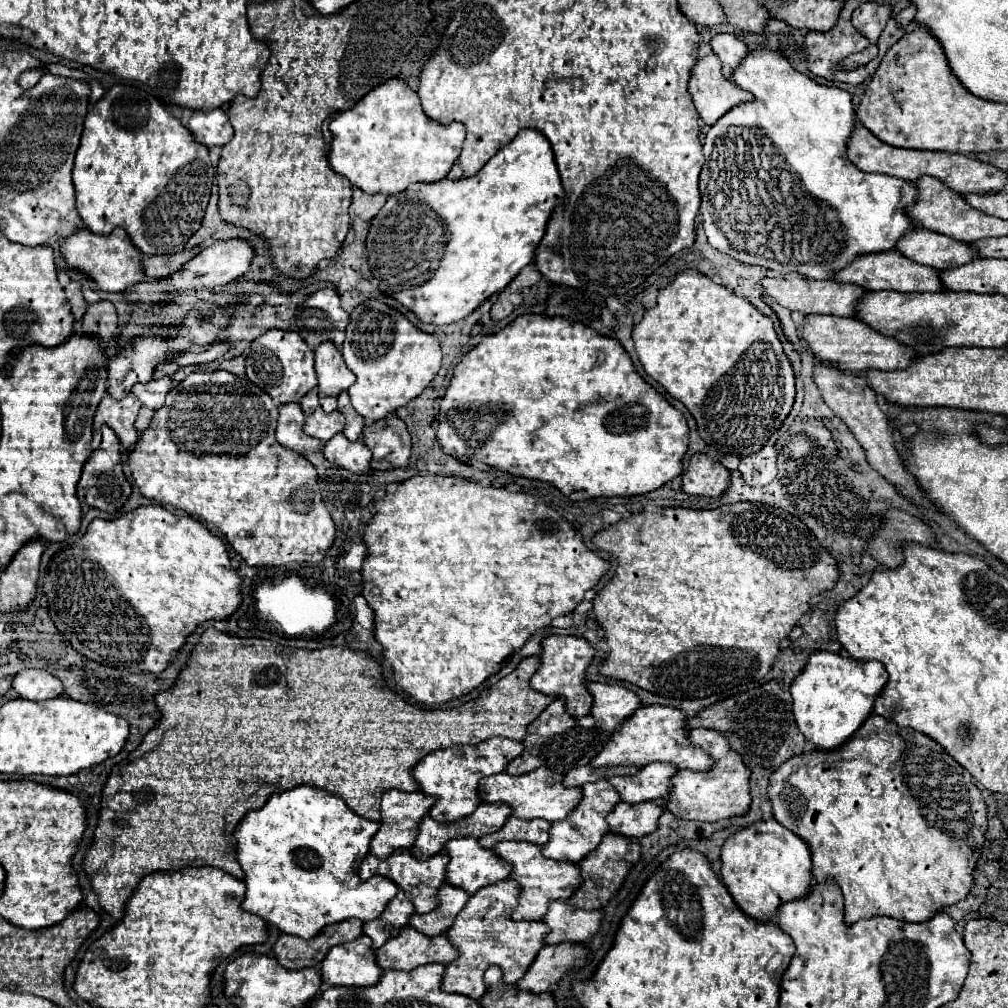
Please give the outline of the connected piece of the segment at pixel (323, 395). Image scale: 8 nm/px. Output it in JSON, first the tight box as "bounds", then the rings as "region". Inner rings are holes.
{"bounds":[314,341,356,413],"region":[[[332,341],[318,345],[318,349],[314,349],[314,355],[316,355],[320,407],[326,413],[332,413],[336,409],[338,395],[342,391],[346,391],[356,381],[356,377],[346,367],[342,353],[336,349],[336,345]]]}

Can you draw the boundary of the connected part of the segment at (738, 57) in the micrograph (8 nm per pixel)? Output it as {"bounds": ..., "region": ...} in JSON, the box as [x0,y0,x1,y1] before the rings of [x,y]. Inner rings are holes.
{"bounds":[710,33,748,79],"region":[[[720,33],[720,35],[714,35],[712,41],[710,41],[710,47],[714,51],[714,55],[720,59],[722,63],[722,75],[726,79],[732,79],[732,71],[734,71],[734,65],[738,61],[742,61],[742,57],[748,53],[748,47],[744,41],[740,41],[740,37],[736,35],[726,35],[726,33]]]}

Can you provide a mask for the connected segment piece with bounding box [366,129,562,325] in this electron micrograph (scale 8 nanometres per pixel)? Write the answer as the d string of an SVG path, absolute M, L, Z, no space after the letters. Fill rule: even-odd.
M524 129L516 135L516 139L506 145L504 149L500 149L482 169L478 175L468 177L468 179L458 179L458 181L450 181L450 179L442 179L438 183L414 183L410 185L404 193L392 195L388 197L386 205L380 209L380 213L370 221L370 231L366 237L366 249L368 249L368 265L372 271L372 277L378 281L378 287L384 295L394 297L396 301L400 301L400 305L404 305L408 311L412 311L422 323L432 323L432 325L448 325L454 321L460 321L464 317L468 317L482 301L486 301L490 295L504 291L504 287L518 275L518 271L526 265L530 265L534 259L534 249L538 247L538 241L542 237L542 229L546 229L546 221L550 219L550 213L554 211L554 205L558 205L558 201L562 199L562 185L560 185L560 175L558 169L554 165L554 153L550 149L550 143L546 141L546 137L542 137L542 133L538 133L536 129Z

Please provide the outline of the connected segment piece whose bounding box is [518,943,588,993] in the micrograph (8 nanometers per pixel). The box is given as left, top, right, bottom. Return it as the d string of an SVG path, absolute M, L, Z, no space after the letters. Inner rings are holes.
M560 943L560 945L546 945L526 975L522 977L522 983L518 983L520 989L542 993L554 987L566 973L574 969L582 969L588 963L588 951L582 945L574 943Z

